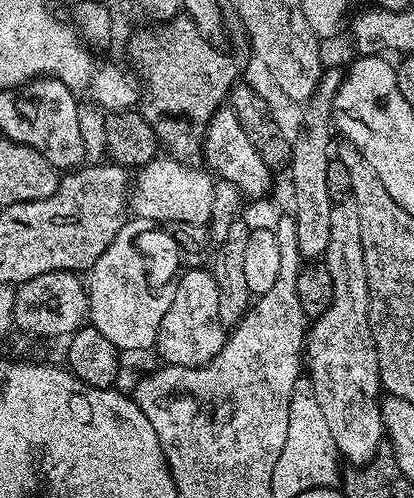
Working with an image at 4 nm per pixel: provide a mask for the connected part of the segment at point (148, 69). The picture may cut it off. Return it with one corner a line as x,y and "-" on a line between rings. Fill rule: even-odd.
187,16
171,18
157,27
159,30
138,30
130,38
130,62
140,83
140,113
156,132
163,147
174,146
186,134
186,122
199,122
204,128
210,117
223,109
230,91
239,85
238,62
226,50
213,46
197,31
196,24

